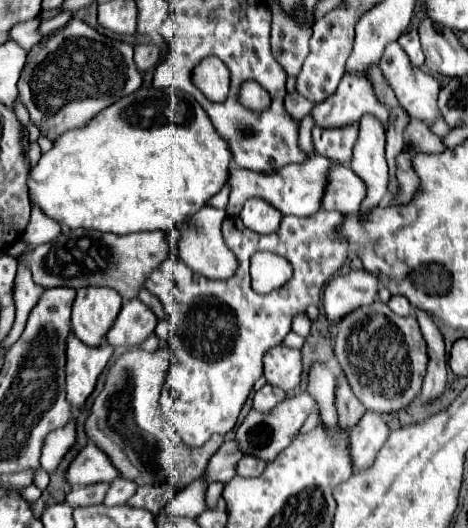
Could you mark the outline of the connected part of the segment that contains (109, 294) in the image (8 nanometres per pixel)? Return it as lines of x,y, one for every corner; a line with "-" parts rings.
83,287
77,291
71,315
71,329
79,341
91,347
105,345
107,329
123,305
119,293
105,287

